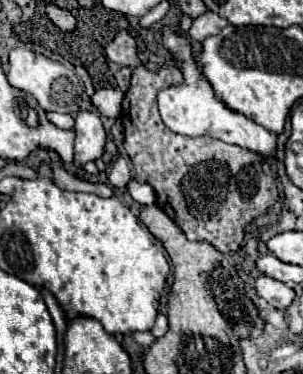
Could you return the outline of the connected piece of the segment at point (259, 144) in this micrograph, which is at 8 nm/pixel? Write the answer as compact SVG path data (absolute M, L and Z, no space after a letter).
M168 27L162 29L162 35L164 35L164 47L168 51L172 51L174 57L182 63L180 71L184 75L182 85L174 85L174 87L168 87L168 89L158 93L158 107L160 107L160 115L162 115L162 121L166 123L166 127L174 133L180 133L180 135L190 135L190 137L208 135L208 137L222 139L224 143L240 145L240 147L244 147L248 151L254 151L262 157L276 157L276 135L272 135L268 129L254 123L252 119L248 119L248 117L244 117L236 111L230 111L214 95L214 89L204 79L204 75L200 73L200 69L198 69L198 65L192 57L188 39L172 33Z

